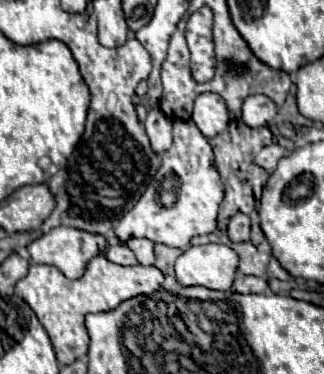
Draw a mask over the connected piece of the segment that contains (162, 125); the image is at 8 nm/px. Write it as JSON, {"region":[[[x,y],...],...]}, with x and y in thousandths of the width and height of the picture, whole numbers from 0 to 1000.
{"region":[[[469,286],[451,324],[444,324],[451,361],[475,409],[500,414],[531,388],[531,318],[512,318],[488,286]]]}

